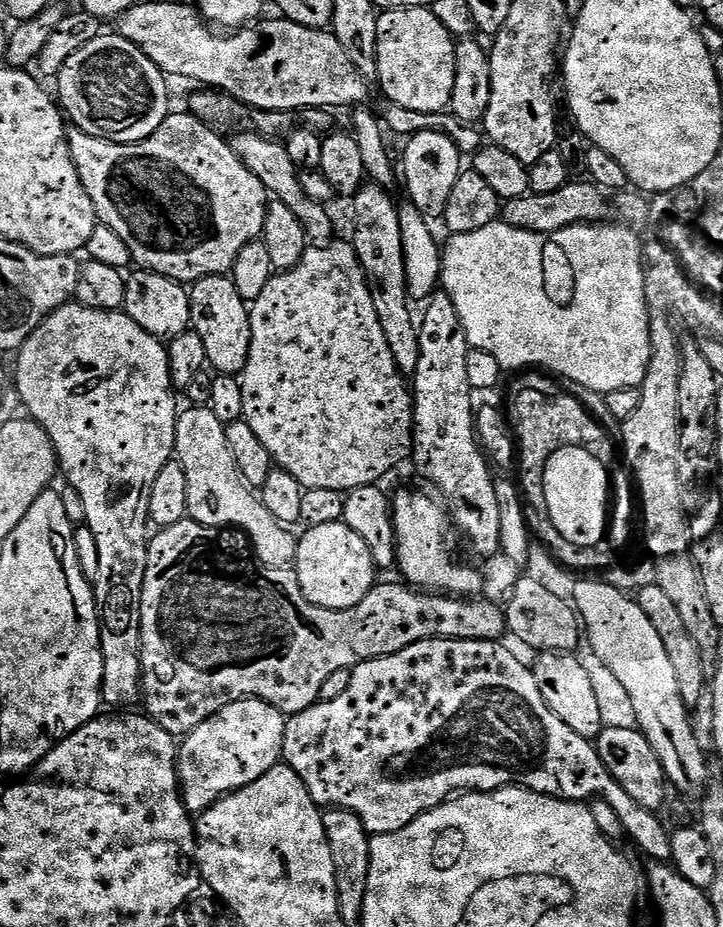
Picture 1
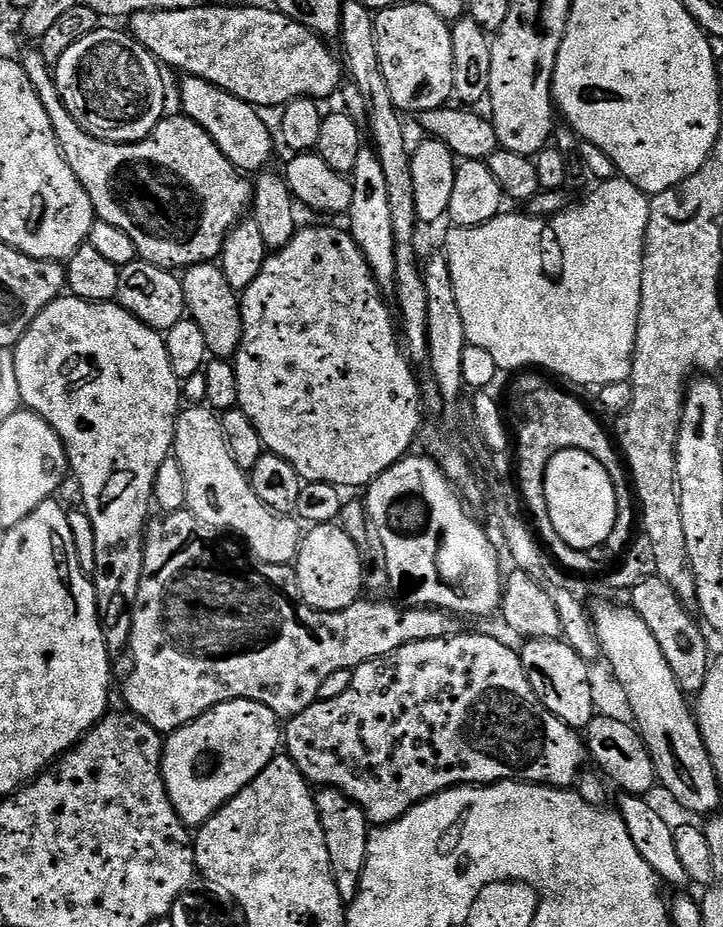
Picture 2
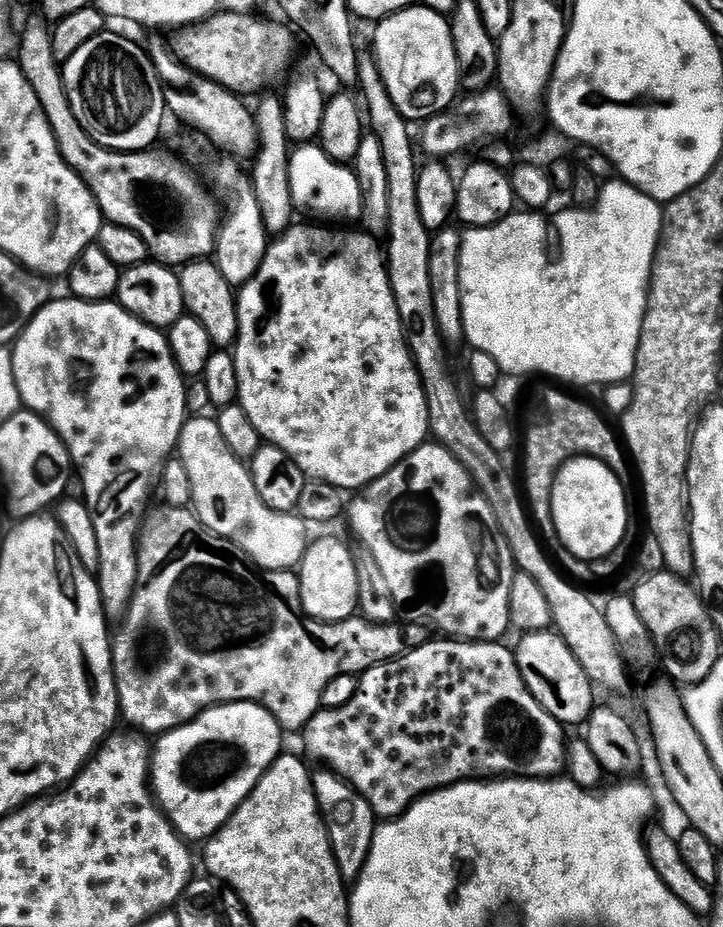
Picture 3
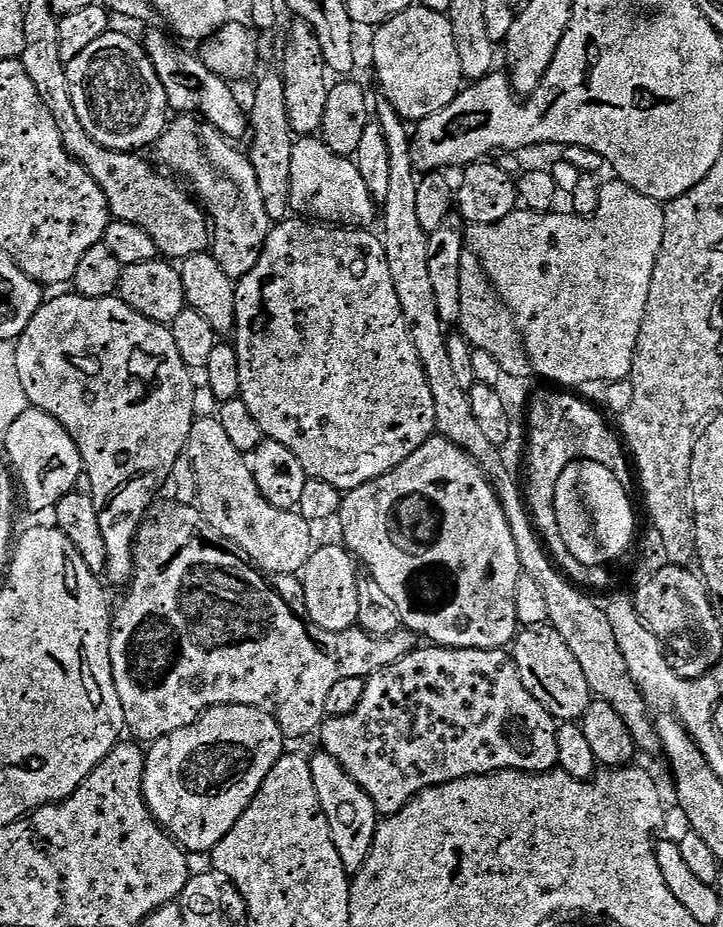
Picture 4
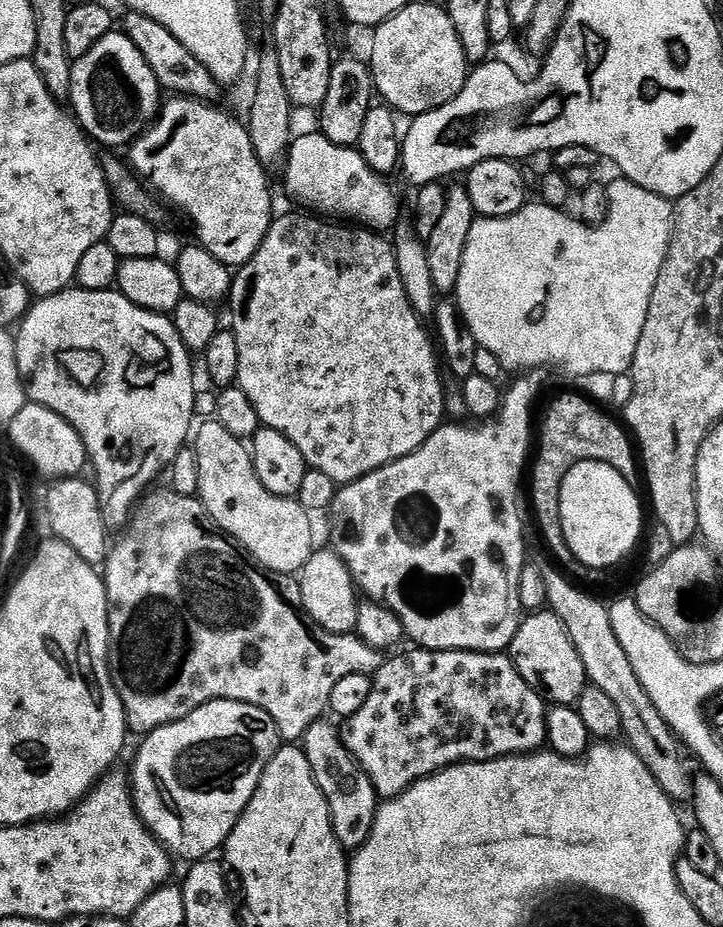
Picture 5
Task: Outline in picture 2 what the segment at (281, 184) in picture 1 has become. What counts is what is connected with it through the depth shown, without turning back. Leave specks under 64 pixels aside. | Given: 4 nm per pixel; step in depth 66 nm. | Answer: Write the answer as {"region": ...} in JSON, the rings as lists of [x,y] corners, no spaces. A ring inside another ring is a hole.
{"region":[[[184,74],[179,79],[179,111],[202,126],[202,130],[214,138],[214,146],[218,146],[218,150],[222,150],[222,154],[226,154],[228,161],[241,173],[263,173],[271,165],[268,163],[276,152],[276,144],[278,148],[278,140],[273,129],[271,132],[267,122],[260,117],[263,116],[261,109],[254,104],[247,104],[242,98],[231,96],[229,92],[222,92],[217,84],[207,84],[197,76]]]}

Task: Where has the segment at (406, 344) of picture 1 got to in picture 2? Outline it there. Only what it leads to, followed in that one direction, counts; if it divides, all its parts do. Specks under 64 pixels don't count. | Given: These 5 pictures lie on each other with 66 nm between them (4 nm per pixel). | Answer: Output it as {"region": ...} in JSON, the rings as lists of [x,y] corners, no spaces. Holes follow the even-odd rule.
{"region":[[[361,147],[358,162],[350,174],[350,179],[352,181],[352,201],[346,213],[347,231],[352,233],[354,242],[362,250],[381,292],[395,293],[394,217],[390,215],[390,197],[386,190],[386,174],[382,174],[382,162],[376,157],[376,153],[371,147]]]}

